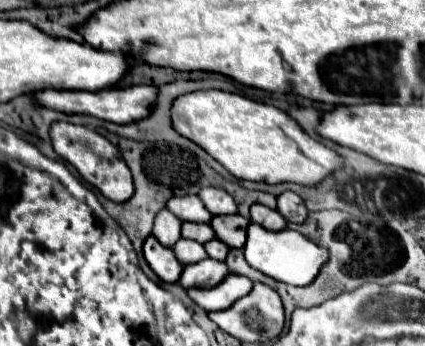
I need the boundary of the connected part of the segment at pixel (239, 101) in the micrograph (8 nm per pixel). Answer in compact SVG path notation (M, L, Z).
M209 89L179 95L171 105L171 127L181 137L205 149L237 179L263 181L269 185L283 181L311 185L339 169L339 155L303 133L287 113L235 93Z

